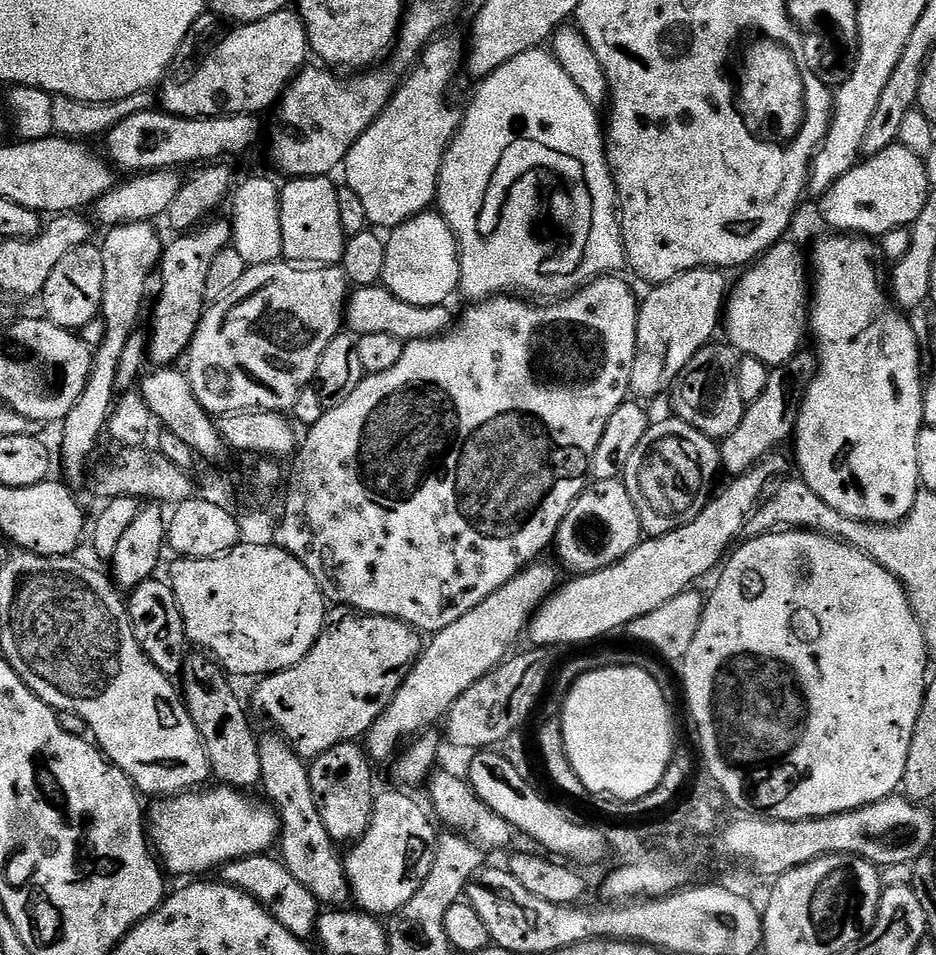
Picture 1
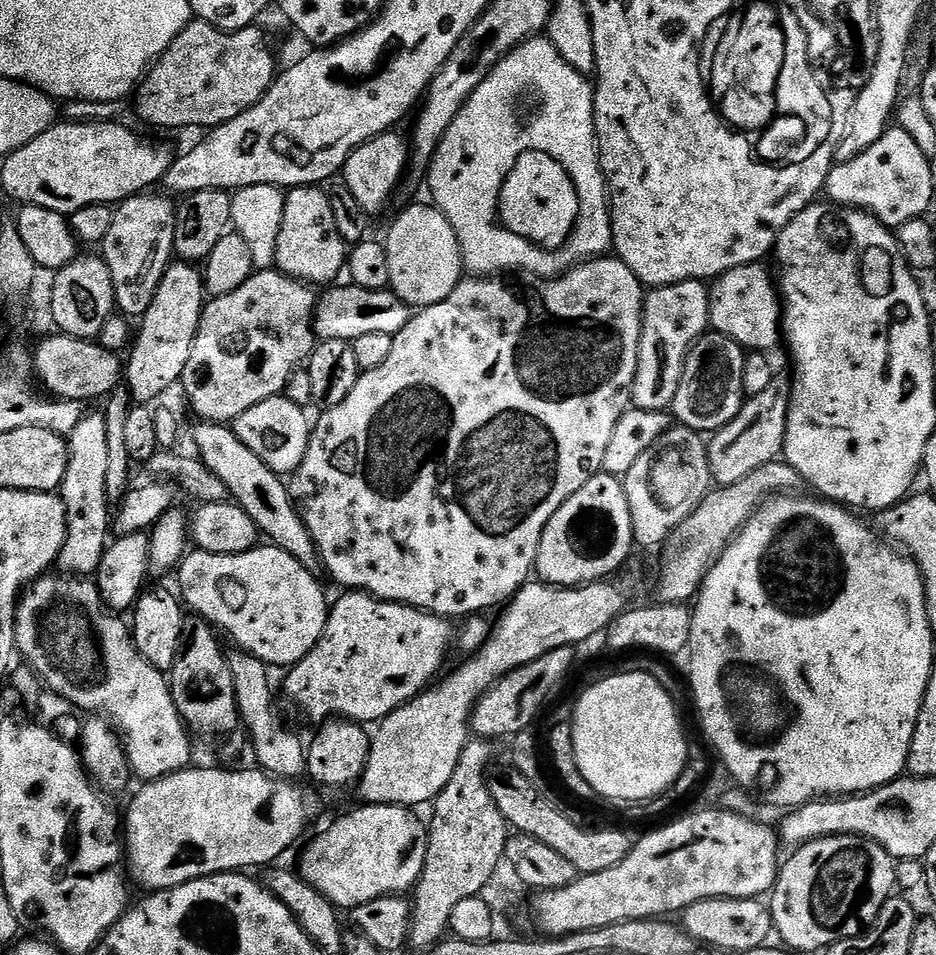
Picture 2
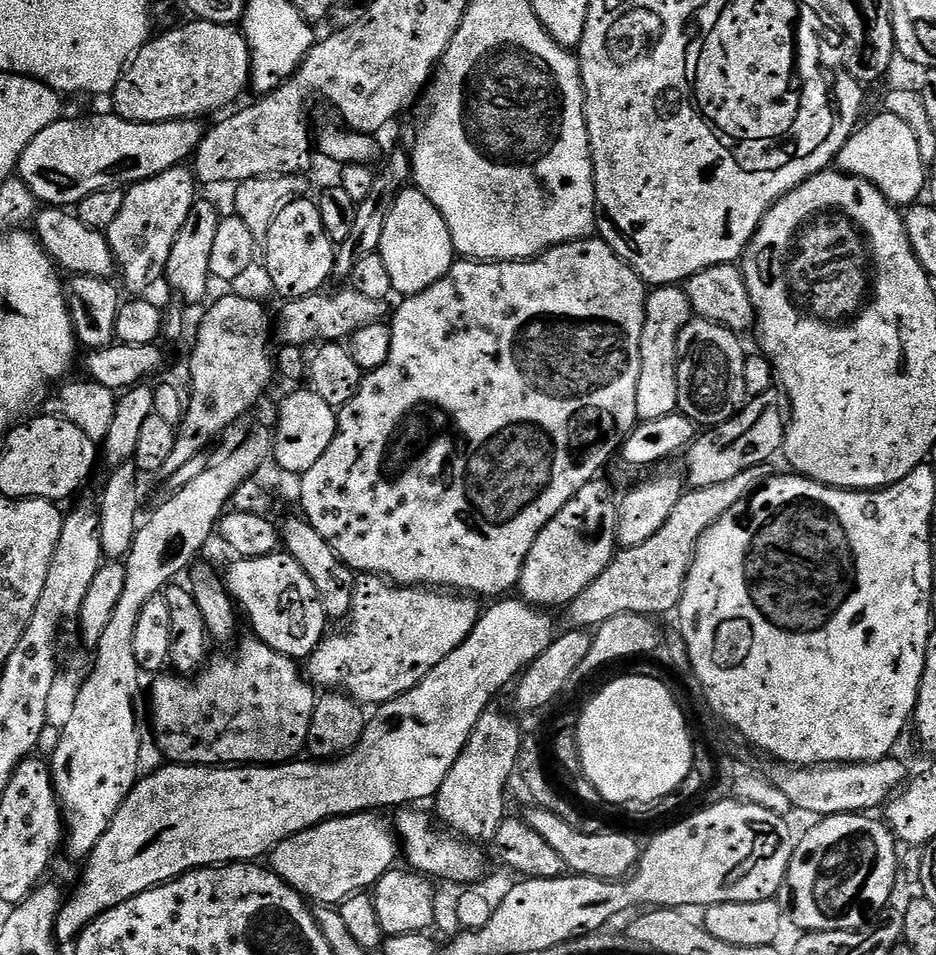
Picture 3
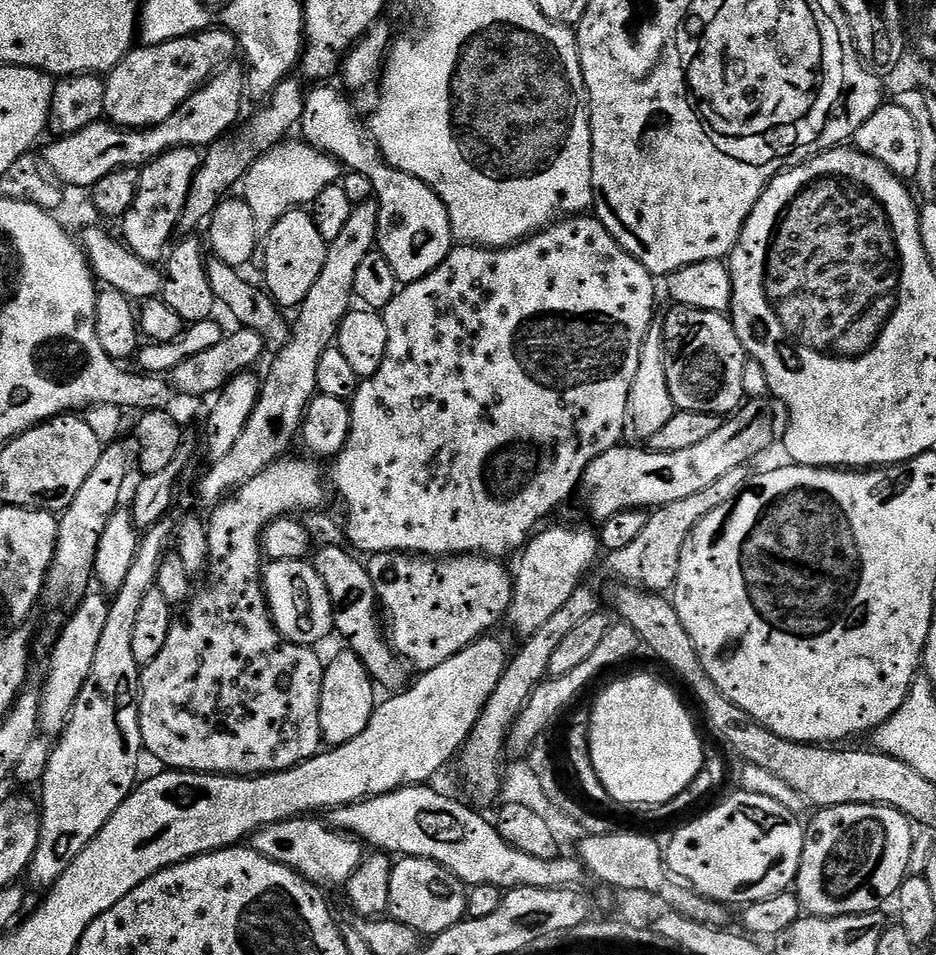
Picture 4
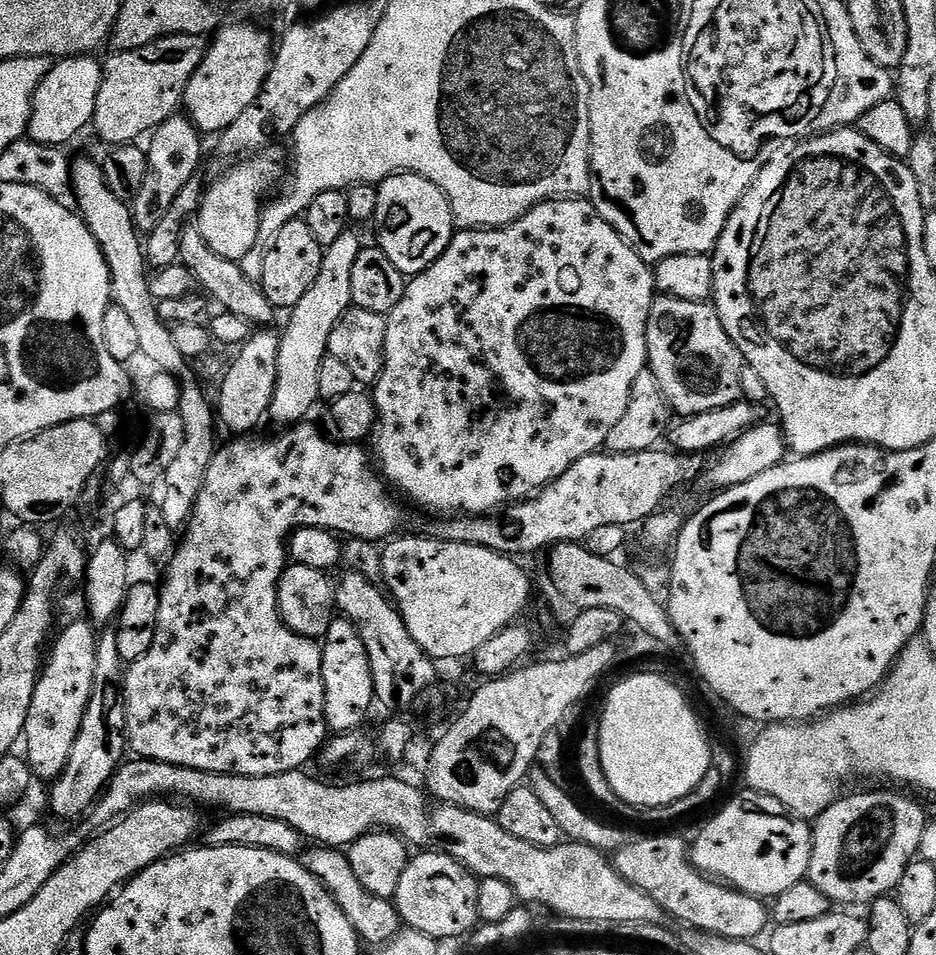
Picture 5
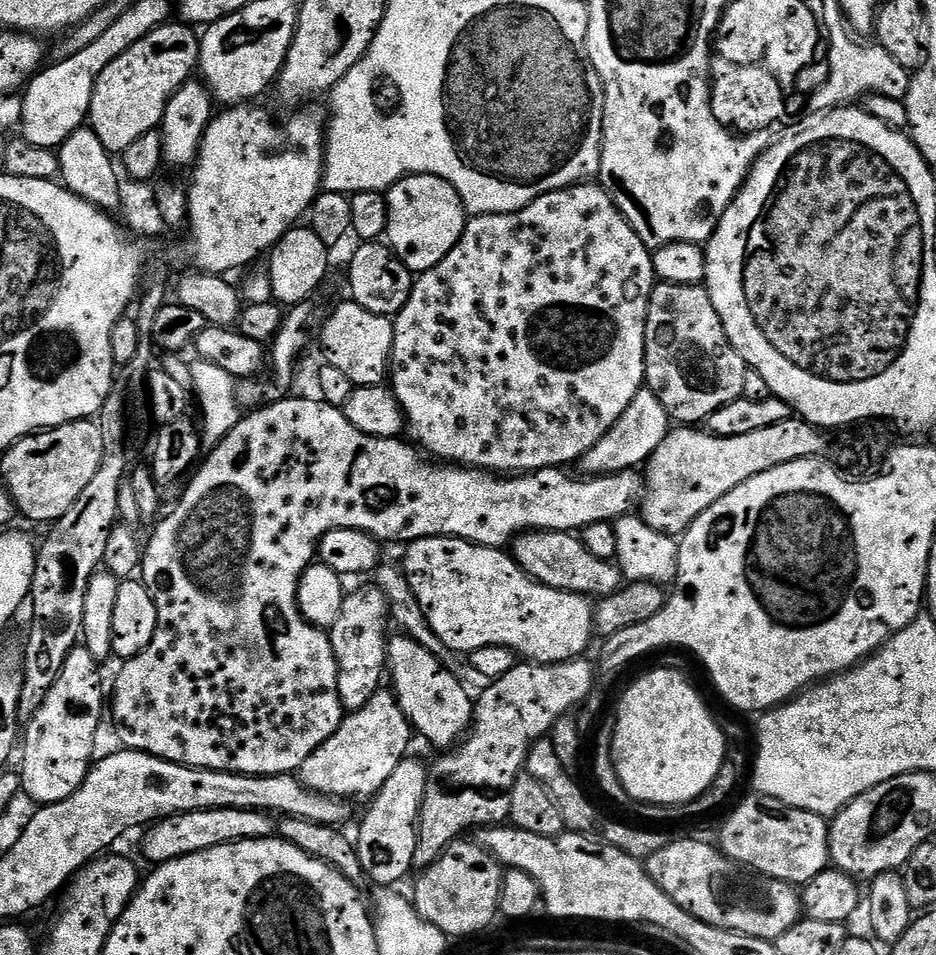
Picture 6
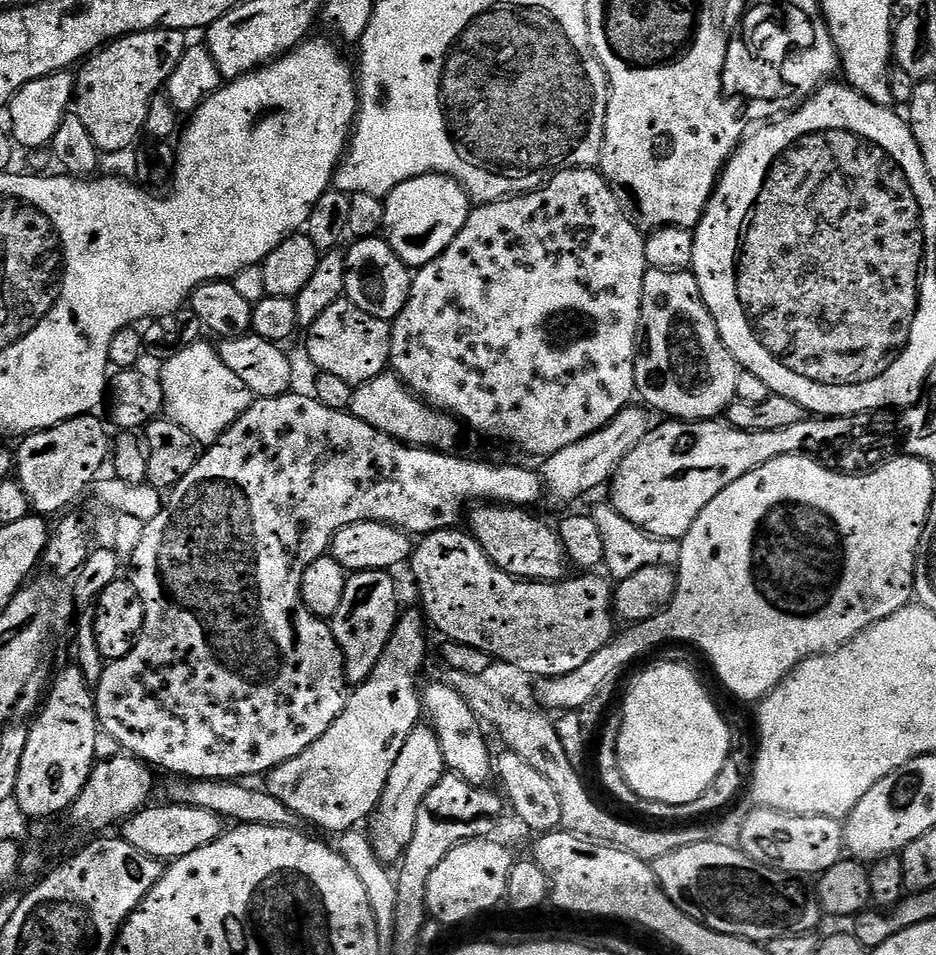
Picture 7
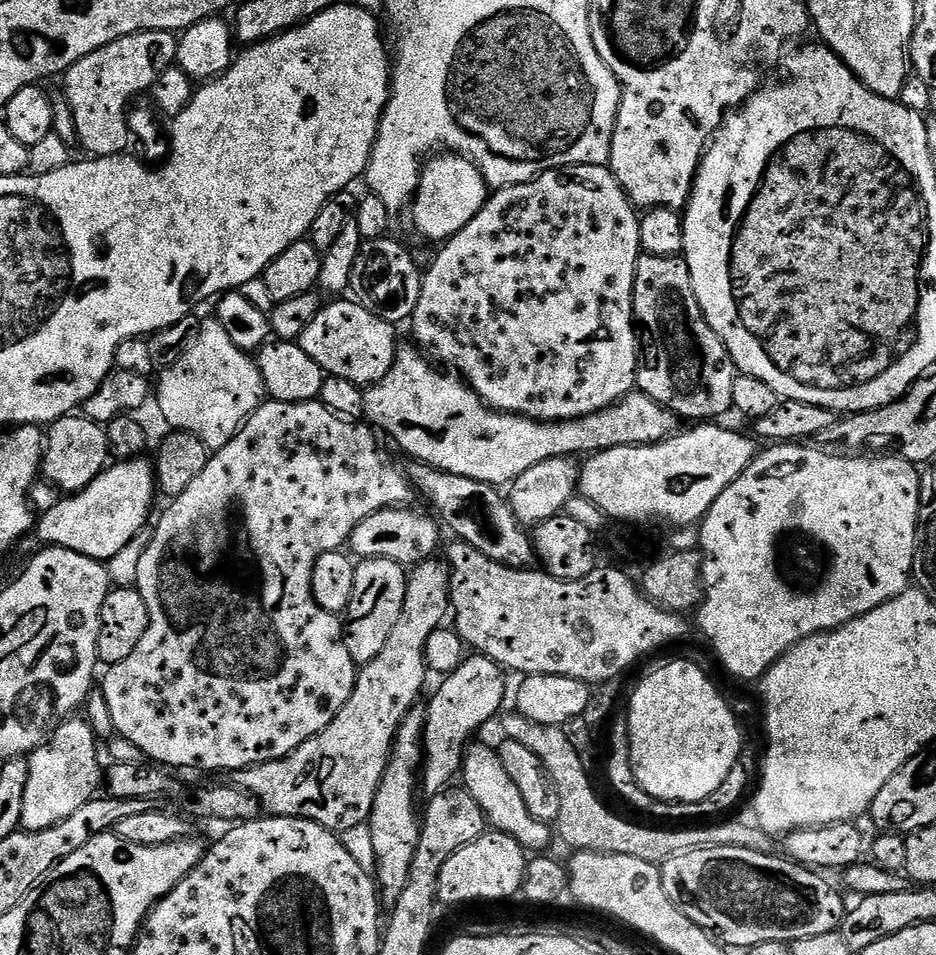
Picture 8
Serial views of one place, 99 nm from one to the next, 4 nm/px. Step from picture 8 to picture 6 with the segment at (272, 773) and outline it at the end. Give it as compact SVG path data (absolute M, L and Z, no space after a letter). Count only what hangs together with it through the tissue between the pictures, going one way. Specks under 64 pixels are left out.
M381 690L356 712L348 712L344 721L302 762L298 778L304 787L327 796L339 796L341 800L367 801L386 785L386 780L397 769L398 764L409 755L414 729L409 724L402 706L398 706L396 694L391 690Z

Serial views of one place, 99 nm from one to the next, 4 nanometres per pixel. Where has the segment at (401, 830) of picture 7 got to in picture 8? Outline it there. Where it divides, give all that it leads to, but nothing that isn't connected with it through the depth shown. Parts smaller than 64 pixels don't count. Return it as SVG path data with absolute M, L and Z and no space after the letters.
M479 654L469 655L458 666L458 670L449 673L445 680L425 707L424 719L424 762L420 767L420 788L425 792L425 797L431 798L438 793L445 791L454 776L461 773L464 766L465 745L473 739L472 736L487 720L492 720L496 716L496 711L504 704L504 691L508 684L504 681L506 677L505 669L496 664L489 656Z

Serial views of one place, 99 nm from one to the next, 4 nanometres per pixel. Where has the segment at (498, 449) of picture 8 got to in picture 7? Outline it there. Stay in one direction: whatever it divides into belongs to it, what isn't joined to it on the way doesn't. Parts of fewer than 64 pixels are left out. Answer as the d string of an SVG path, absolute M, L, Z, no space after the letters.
M385 370L378 378L359 385L353 391L350 411L362 422L374 426L374 430L393 436L401 444L411 444L417 448L433 450L455 449L452 447L456 444L457 421L449 413L433 408L431 404L421 400L391 370Z

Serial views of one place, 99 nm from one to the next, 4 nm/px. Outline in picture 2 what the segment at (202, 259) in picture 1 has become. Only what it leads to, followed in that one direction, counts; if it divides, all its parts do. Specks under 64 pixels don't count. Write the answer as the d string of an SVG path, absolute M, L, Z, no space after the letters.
M192 262L169 264L154 294L154 302L150 302L150 310L146 310L139 321L140 328L138 324L138 335L131 349L132 369L129 372L127 369L126 382L130 387L131 399L137 405L151 405L148 404L151 400L158 399L163 392L170 391L180 379L185 379L205 303L206 289L201 269Z

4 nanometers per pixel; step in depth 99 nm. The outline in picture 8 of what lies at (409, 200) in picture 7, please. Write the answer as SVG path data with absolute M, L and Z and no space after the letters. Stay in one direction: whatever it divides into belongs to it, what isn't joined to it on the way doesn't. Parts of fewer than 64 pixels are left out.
M455 154L433 155L423 165L420 186L410 205L412 224L426 239L447 242L450 237L461 232L472 221L474 214L478 214L478 210L482 210L489 195L488 183L482 178L482 174L472 161Z

